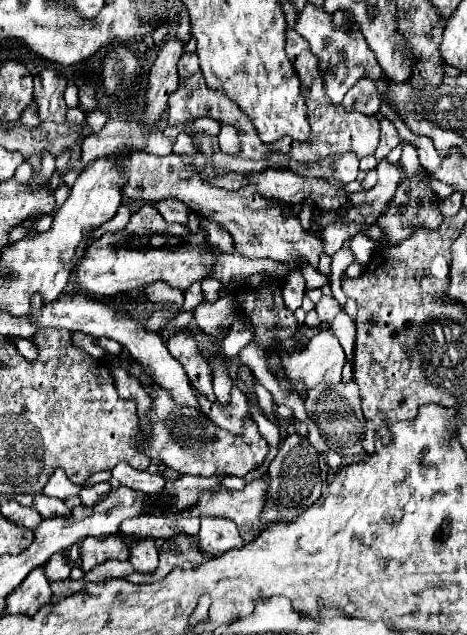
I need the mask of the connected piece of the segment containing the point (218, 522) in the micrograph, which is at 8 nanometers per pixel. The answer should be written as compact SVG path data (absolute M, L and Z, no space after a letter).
M202 517L198 531L198 545L208 553L224 553L234 547L242 547L242 539L234 521L224 517Z

